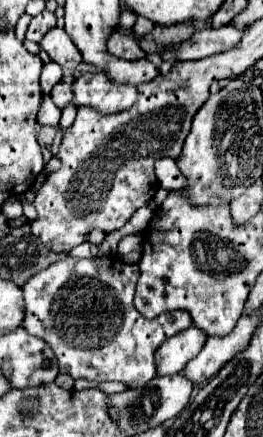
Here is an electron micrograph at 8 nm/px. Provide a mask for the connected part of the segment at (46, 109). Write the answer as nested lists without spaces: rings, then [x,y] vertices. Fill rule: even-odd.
[[[45,96],[43,102],[41,102],[41,108],[39,108],[37,122],[43,124],[43,126],[57,126],[59,118],[61,118],[61,110],[53,104],[51,96]]]

